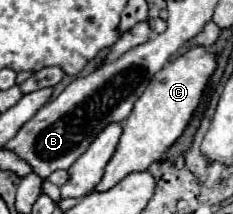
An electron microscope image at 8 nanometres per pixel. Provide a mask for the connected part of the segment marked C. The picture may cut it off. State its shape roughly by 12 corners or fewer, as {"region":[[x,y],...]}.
{"region":[[191,46],[151,78],[97,190],[143,172],[187,128],[215,70]]}

